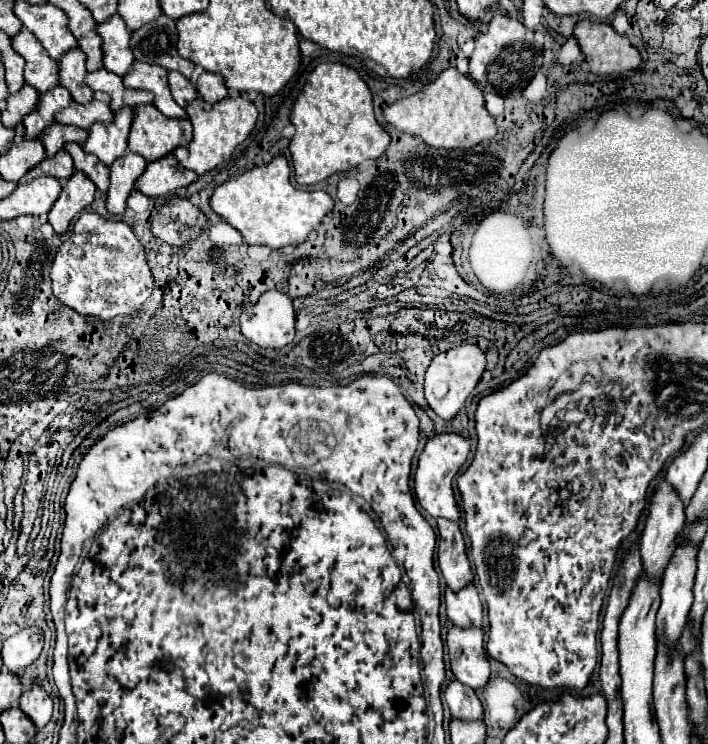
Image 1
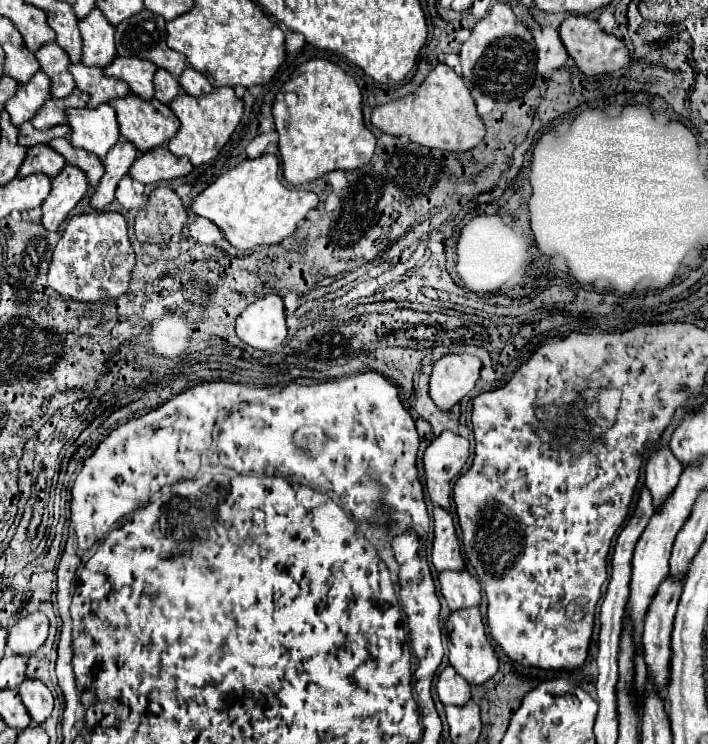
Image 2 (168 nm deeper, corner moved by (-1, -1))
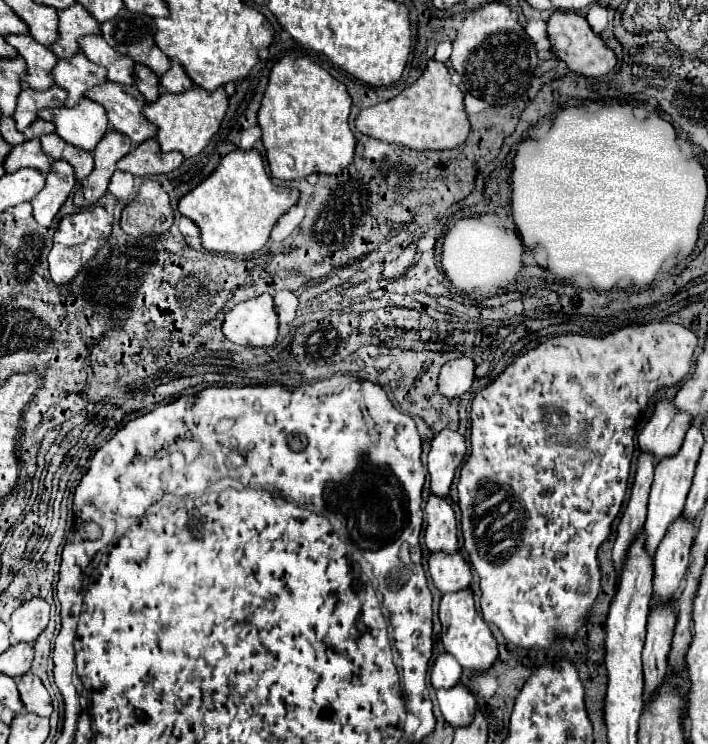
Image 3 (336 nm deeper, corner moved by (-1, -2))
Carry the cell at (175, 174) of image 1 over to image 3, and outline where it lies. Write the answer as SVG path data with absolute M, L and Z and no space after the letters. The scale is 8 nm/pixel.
M155 138L139 144L133 148L125 158L117 162L117 168L123 172L131 172L133 176L153 176L153 174L165 174L183 164L183 154L179 152L161 152L159 142Z

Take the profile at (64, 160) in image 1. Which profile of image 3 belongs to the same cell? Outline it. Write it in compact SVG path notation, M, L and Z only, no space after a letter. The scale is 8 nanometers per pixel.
M39 138L23 142L9 152L7 162L5 162L5 170L9 174L13 174L21 168L35 168L43 174L47 174L47 170L51 170L51 160L47 158L47 154L43 154Z

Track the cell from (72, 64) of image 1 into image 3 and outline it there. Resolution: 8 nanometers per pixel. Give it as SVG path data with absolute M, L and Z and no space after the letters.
M11 34L5 38L27 62L29 74L27 74L27 78L23 78L27 82L27 86L31 90L49 90L55 84L51 80L51 70L55 68L55 62L59 58L55 58L55 54L47 46L35 42L35 38L31 38L31 36Z

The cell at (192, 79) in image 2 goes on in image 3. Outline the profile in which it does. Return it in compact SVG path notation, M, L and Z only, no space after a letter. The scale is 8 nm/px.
M171 60L171 68L161 76L161 86L167 88L169 92L175 92L175 94L195 88L191 78L187 78L187 72L175 60Z

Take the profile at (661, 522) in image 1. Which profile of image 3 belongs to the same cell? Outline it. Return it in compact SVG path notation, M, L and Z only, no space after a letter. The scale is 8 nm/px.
M663 400L655 406L651 420L639 434L639 446L643 452L653 454L655 462L671 458L671 454L679 452L689 426L691 418L679 412L673 402Z

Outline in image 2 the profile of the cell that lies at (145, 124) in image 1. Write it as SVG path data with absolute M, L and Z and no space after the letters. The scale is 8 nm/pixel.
M125 95L125 97L117 97L109 103L115 113L117 113L117 123L119 123L119 131L121 135L131 141L141 153L153 149L153 147L159 147L163 143L167 143L179 129L179 119L171 113L171 109L167 105L163 105L161 101L153 99L153 101L145 101L141 99L139 95Z

